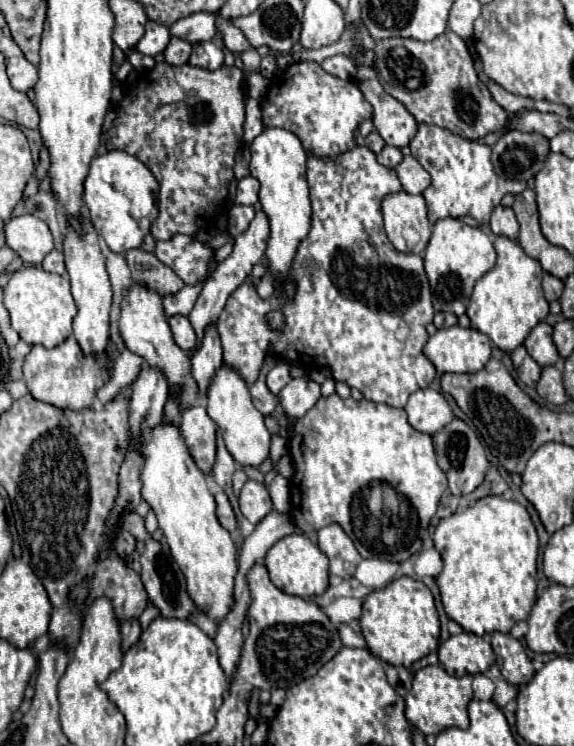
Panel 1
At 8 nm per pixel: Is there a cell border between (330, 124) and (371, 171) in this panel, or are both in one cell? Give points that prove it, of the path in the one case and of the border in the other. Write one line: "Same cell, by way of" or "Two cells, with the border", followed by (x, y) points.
Two cells, with the border (307, 157), (315, 156), (322, 160), (336, 160), (340, 154), (350, 152), (359, 143)

